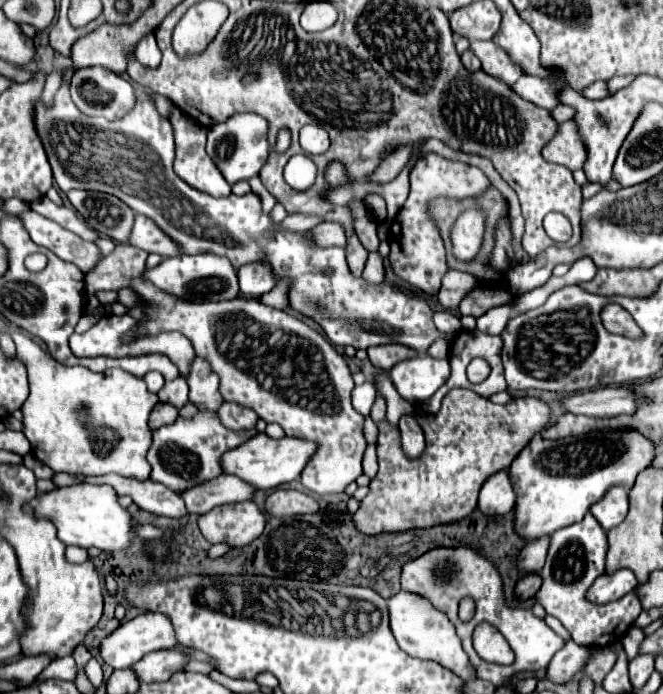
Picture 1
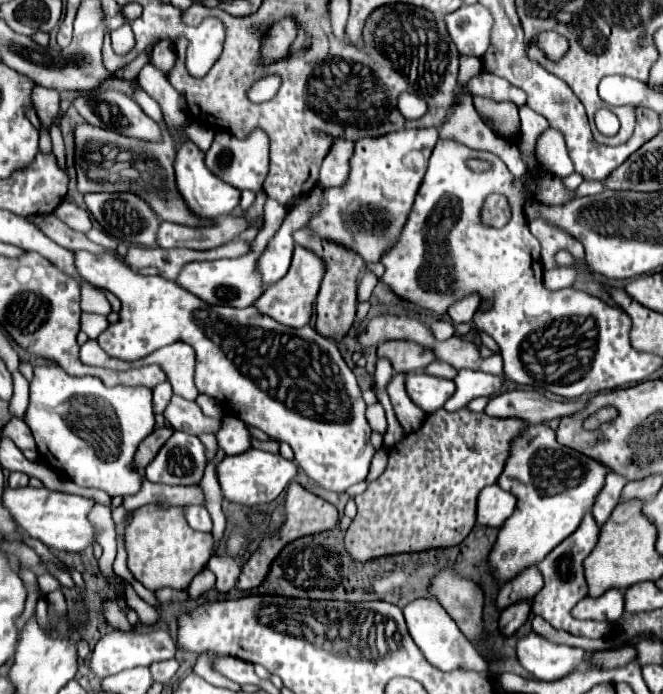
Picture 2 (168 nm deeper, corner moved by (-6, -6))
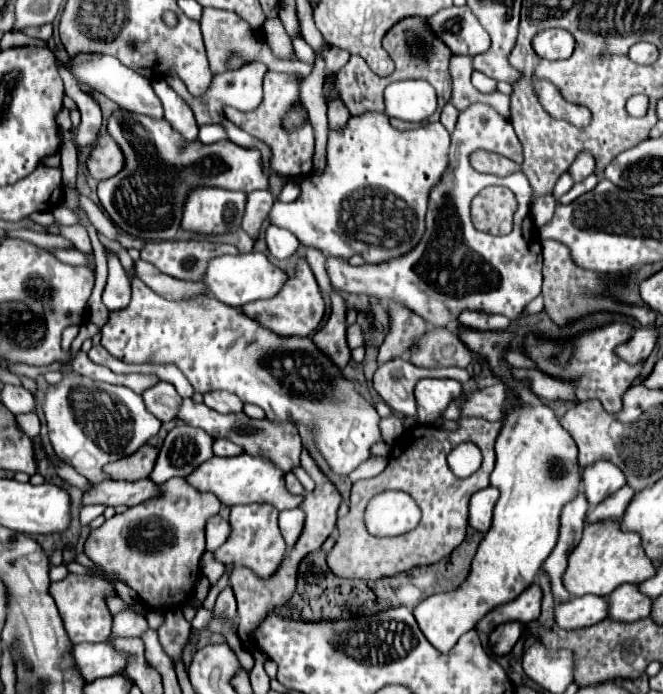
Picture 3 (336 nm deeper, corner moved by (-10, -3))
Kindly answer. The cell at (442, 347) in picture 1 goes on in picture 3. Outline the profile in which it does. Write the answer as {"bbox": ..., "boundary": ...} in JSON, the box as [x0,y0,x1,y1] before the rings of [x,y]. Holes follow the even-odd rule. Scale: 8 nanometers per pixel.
{"bbox":[373,359,469,415],"boundary":[[[393,359],[385,365],[381,365],[375,371],[373,387],[383,397],[383,401],[399,415],[417,415],[417,403],[413,397],[413,387],[419,379],[431,378],[452,378],[465,383],[469,381],[469,371],[459,367],[445,367],[445,369],[421,369],[405,359]]]}

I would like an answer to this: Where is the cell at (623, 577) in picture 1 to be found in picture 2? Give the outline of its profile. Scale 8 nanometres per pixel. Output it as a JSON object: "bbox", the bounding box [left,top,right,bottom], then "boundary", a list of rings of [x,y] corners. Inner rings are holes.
{"bbox":[571,590,623,622],"boundary":[[[607,590],[599,598],[585,596],[575,608],[571,610],[571,616],[577,620],[605,620],[605,622],[617,622],[623,614],[623,590]]]}

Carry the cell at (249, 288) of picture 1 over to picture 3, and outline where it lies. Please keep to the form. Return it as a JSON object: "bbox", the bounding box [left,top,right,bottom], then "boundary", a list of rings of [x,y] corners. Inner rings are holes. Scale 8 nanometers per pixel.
{"bbox":[265,225,301,261],"boundary":[[[271,225],[267,227],[265,237],[267,237],[267,249],[269,249],[269,253],[275,259],[279,259],[279,261],[289,259],[291,255],[295,255],[297,249],[299,249],[299,245],[301,245],[295,239],[295,235],[291,235],[291,231],[283,231],[283,229],[271,227]]]}

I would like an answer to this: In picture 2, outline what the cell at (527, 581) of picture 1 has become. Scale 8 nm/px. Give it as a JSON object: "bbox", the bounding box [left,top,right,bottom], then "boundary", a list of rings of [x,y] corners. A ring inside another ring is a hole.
{"bbox":[499,602,531,636],"boundary":[[[519,602],[515,606],[509,606],[501,612],[501,618],[499,618],[499,630],[505,634],[505,636],[511,636],[515,634],[523,622],[527,620],[531,612],[531,602]]]}

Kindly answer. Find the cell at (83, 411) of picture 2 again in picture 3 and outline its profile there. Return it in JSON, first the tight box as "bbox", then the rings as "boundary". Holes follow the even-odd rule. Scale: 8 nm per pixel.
{"bbox":[41,371,161,483],"boundary":[[[73,371],[65,373],[57,385],[47,387],[41,407],[53,451],[91,483],[105,481],[103,467],[107,463],[135,453],[161,427],[161,421],[147,411],[141,395],[127,387],[93,381]]]}

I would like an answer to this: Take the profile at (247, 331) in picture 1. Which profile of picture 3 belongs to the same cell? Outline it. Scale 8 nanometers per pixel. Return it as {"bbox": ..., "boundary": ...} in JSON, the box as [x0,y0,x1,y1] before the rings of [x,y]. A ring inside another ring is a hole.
{"bbox":[101,277,381,475],"boundary":[[[131,277],[131,289],[133,289],[133,293],[131,293],[131,303],[129,303],[125,309],[121,309],[121,311],[113,311],[113,313],[109,315],[107,325],[103,325],[103,329],[101,329],[101,333],[103,333],[101,345],[103,345],[113,357],[117,357],[117,359],[121,359],[121,361],[125,361],[125,363],[147,363],[147,361],[149,361],[149,363],[175,363],[175,365],[187,375],[187,379],[191,381],[191,385],[193,385],[193,389],[195,389],[197,393],[229,391],[229,393],[235,393],[243,403],[253,403],[253,405],[261,407],[261,409],[265,411],[265,417],[267,417],[269,421],[273,421],[273,423],[287,423],[287,421],[291,421],[291,423],[295,423],[295,425],[305,425],[305,427],[311,431],[311,435],[313,435],[313,443],[315,443],[317,451],[323,455],[323,459],[327,461],[327,465],[331,467],[331,471],[337,473],[337,475],[349,475],[351,471],[355,471],[361,463],[365,463],[365,461],[371,457],[371,451],[369,451],[371,445],[377,443],[377,441],[381,441],[381,433],[379,433],[379,419],[381,419],[381,417],[377,415],[375,407],[373,407],[369,401],[365,401],[363,395],[359,395],[359,391],[355,389],[353,381],[347,379],[345,373],[343,373],[335,363],[331,363],[331,359],[329,359],[323,351],[319,351],[319,347],[315,347],[315,343],[313,343],[311,337],[281,337],[281,335],[275,335],[271,329],[259,325],[259,321],[247,317],[245,313],[241,313],[241,311],[235,309],[235,307],[229,307],[229,305],[219,303],[215,297],[209,297],[209,295],[197,295],[197,297],[185,299],[185,301],[169,301],[169,299],[157,295],[157,293],[155,293],[151,287],[147,287],[139,277]]]}

